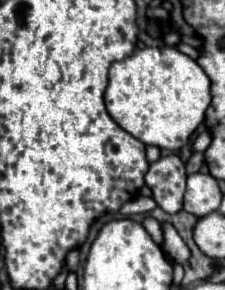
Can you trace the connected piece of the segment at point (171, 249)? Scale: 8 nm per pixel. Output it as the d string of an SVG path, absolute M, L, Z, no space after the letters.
M162 224L164 230L164 246L162 250L166 252L166 256L174 262L174 264L184 264L190 258L190 248L184 244L184 240L178 236L178 232L174 230L172 224Z

